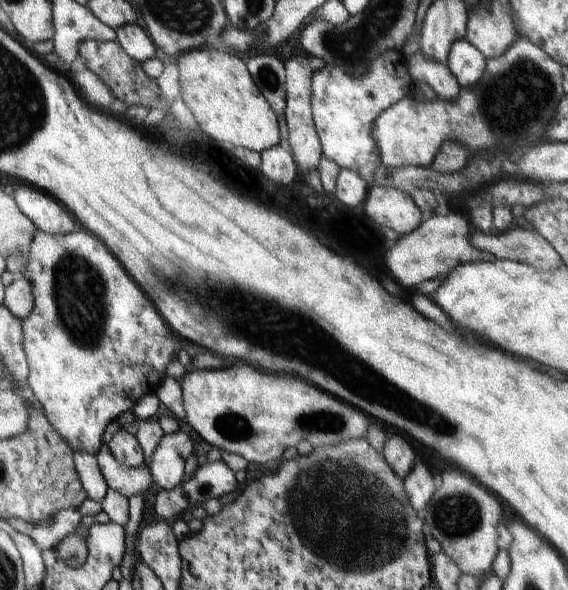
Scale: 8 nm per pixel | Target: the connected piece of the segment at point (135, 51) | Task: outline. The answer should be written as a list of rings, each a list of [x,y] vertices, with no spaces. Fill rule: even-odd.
[[[137,23],[123,25],[116,30],[116,33],[117,42],[133,60],[143,64],[146,60],[156,58],[157,50],[154,42]]]

